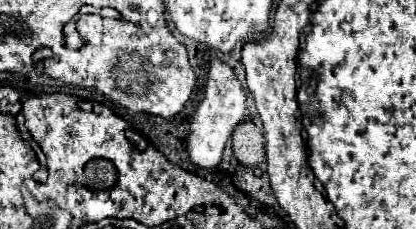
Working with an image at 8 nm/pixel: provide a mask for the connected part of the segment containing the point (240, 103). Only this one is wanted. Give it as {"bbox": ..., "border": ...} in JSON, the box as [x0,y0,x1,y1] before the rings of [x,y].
{"bbox":[186,60,248,170],"border":[[[212,60],[212,64],[210,64],[204,94],[206,94],[204,100],[200,102],[200,106],[196,108],[196,112],[190,120],[190,130],[186,136],[186,150],[188,150],[192,164],[210,170],[220,164],[224,144],[232,136],[234,126],[248,116],[248,108],[246,108],[246,92],[242,88],[242,84],[238,82],[232,68],[220,60]]]}

